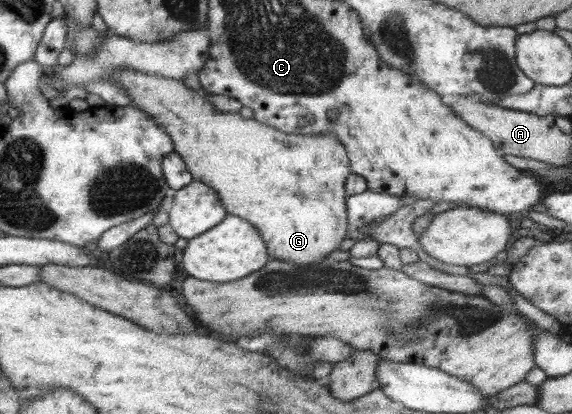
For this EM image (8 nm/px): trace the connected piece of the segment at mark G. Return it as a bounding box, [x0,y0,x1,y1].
[107,70,352,266]

